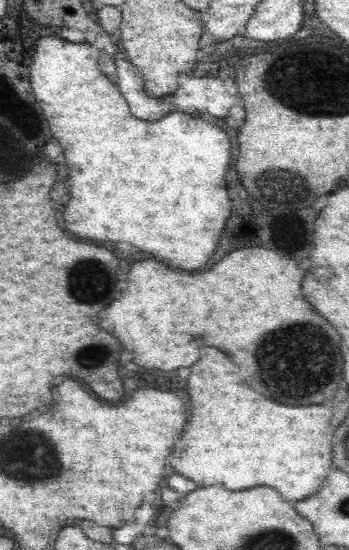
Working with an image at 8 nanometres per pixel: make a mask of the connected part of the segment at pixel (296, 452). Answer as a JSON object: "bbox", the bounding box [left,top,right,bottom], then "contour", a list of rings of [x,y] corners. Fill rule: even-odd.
{"bbox":[169,346,331,500],"contour":[[[203,346],[201,348],[201,354],[199,354],[199,360],[191,366],[191,376],[189,376],[189,394],[191,394],[191,418],[189,422],[185,424],[185,430],[181,434],[181,438],[175,442],[173,450],[171,450],[171,456],[169,456],[169,462],[171,466],[187,476],[189,480],[193,480],[195,484],[201,484],[201,486],[213,486],[213,484],[223,484],[227,490],[247,490],[247,488],[253,488],[253,486],[271,486],[275,488],[283,500],[303,500],[311,494],[315,494],[321,486],[321,482],[327,478],[329,472],[331,472],[331,410],[323,404],[315,404],[315,406],[283,406],[279,402],[273,402],[269,398],[263,398],[259,396],[255,390],[251,390],[237,374],[237,366],[217,348],[209,348],[209,346]]]}

